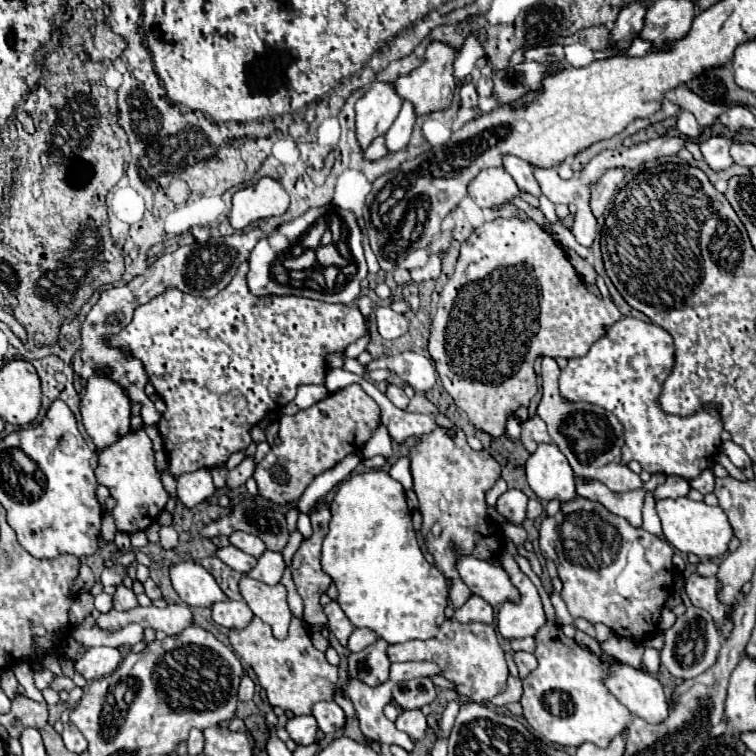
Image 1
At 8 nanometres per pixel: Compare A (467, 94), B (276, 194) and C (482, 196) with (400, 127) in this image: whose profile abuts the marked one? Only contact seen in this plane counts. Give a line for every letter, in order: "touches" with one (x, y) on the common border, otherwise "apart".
A: apart
B: apart
C: apart

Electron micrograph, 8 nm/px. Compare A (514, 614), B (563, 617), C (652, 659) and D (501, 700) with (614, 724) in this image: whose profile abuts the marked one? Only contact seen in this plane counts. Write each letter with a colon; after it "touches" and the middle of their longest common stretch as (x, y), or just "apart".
A: touches (544, 614)
B: touches (553, 611)
C: apart
D: touches (522, 690)

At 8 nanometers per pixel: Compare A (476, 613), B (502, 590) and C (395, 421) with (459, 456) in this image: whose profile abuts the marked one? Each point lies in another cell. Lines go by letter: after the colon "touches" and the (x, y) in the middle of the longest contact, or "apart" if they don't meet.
A: touches (463, 604)
B: touches (460, 575)
C: touches (433, 430)

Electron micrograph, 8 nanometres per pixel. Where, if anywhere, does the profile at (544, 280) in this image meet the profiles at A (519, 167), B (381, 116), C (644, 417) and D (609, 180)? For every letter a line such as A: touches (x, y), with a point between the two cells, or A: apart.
A: apart
B: apart
C: touches (596, 341)
D: apart

